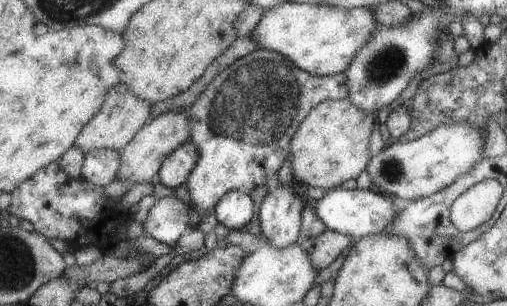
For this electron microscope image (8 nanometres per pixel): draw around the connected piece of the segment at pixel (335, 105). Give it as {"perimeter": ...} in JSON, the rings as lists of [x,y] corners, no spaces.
{"perimeter":[[[348,98],[326,100],[318,103],[298,127],[291,138],[291,163],[296,184],[331,189],[347,179],[355,179],[367,165],[367,139],[373,125],[371,111],[355,107]]]}

